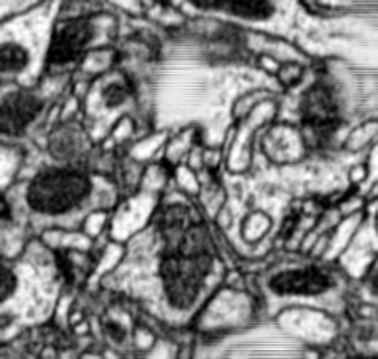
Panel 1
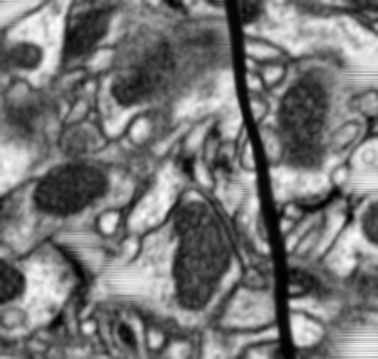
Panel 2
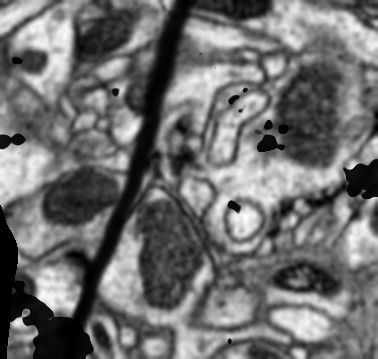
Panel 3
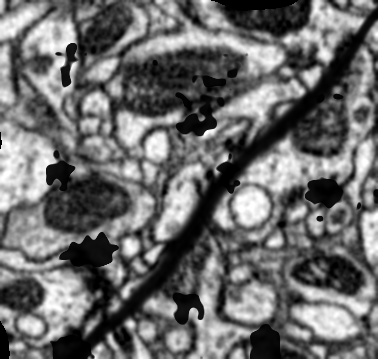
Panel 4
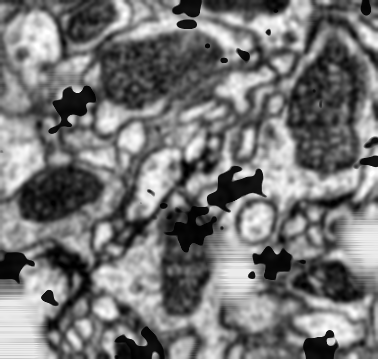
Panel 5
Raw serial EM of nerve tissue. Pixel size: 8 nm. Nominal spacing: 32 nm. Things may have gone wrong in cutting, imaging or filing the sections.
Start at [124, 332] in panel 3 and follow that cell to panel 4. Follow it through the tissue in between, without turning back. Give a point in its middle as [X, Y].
[148, 333]

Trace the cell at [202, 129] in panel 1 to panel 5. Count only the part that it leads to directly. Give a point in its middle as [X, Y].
[235, 88]

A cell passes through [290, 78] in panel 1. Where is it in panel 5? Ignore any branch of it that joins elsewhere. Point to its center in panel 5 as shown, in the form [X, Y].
[283, 64]

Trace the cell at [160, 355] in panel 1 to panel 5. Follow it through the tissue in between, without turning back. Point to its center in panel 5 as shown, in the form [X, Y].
[181, 350]

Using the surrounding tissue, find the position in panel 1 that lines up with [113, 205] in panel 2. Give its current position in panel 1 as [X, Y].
[99, 207]

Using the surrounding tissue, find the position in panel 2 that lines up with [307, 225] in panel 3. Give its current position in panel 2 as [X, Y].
[299, 231]

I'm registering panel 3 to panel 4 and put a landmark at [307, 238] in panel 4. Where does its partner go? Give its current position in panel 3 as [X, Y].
[294, 246]

